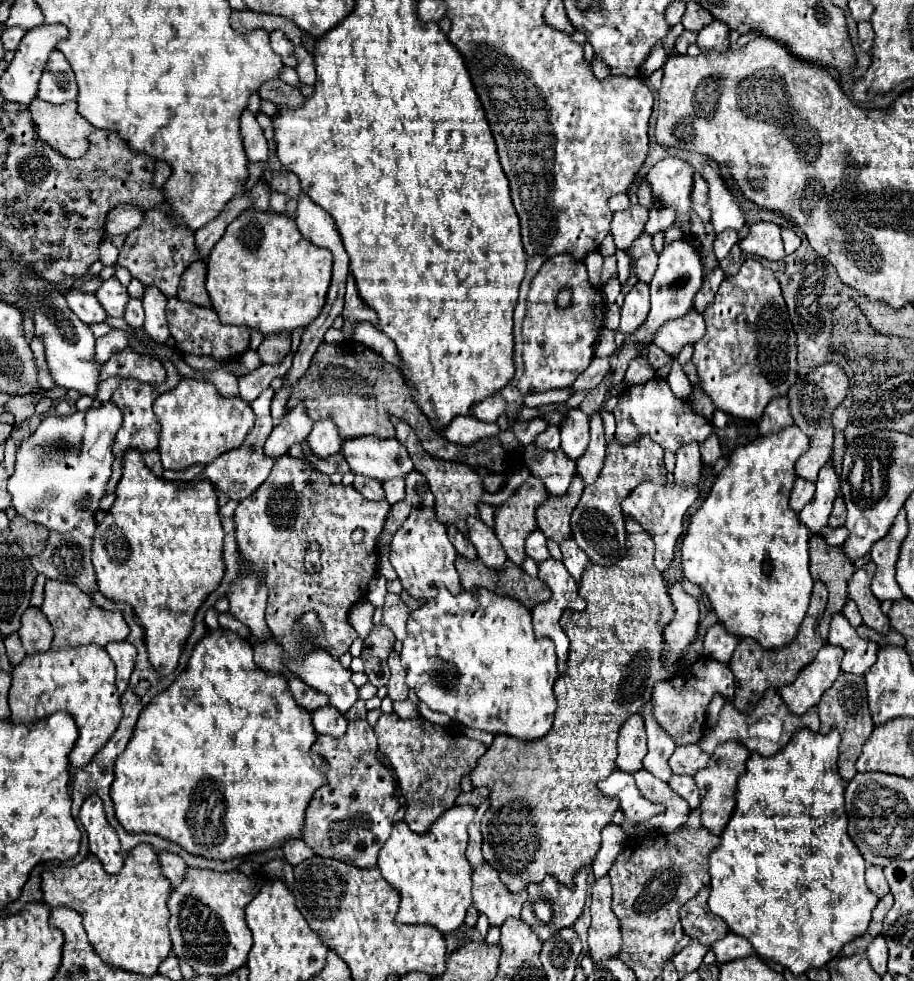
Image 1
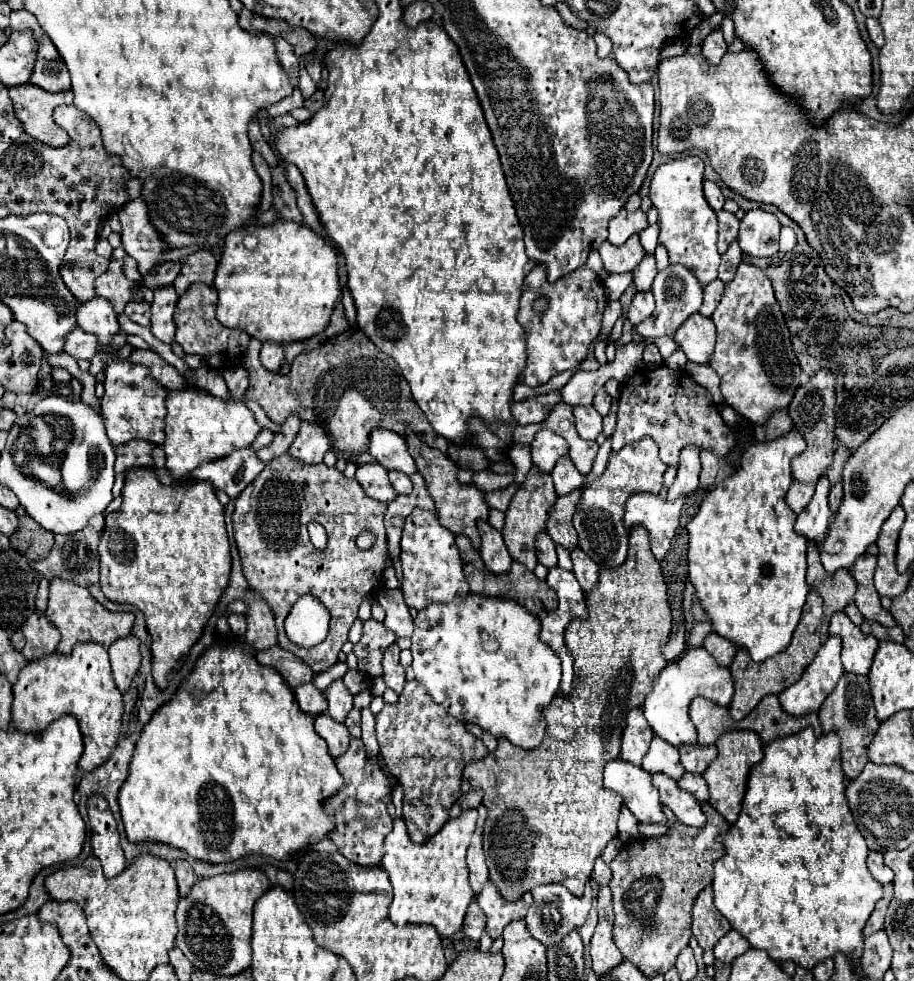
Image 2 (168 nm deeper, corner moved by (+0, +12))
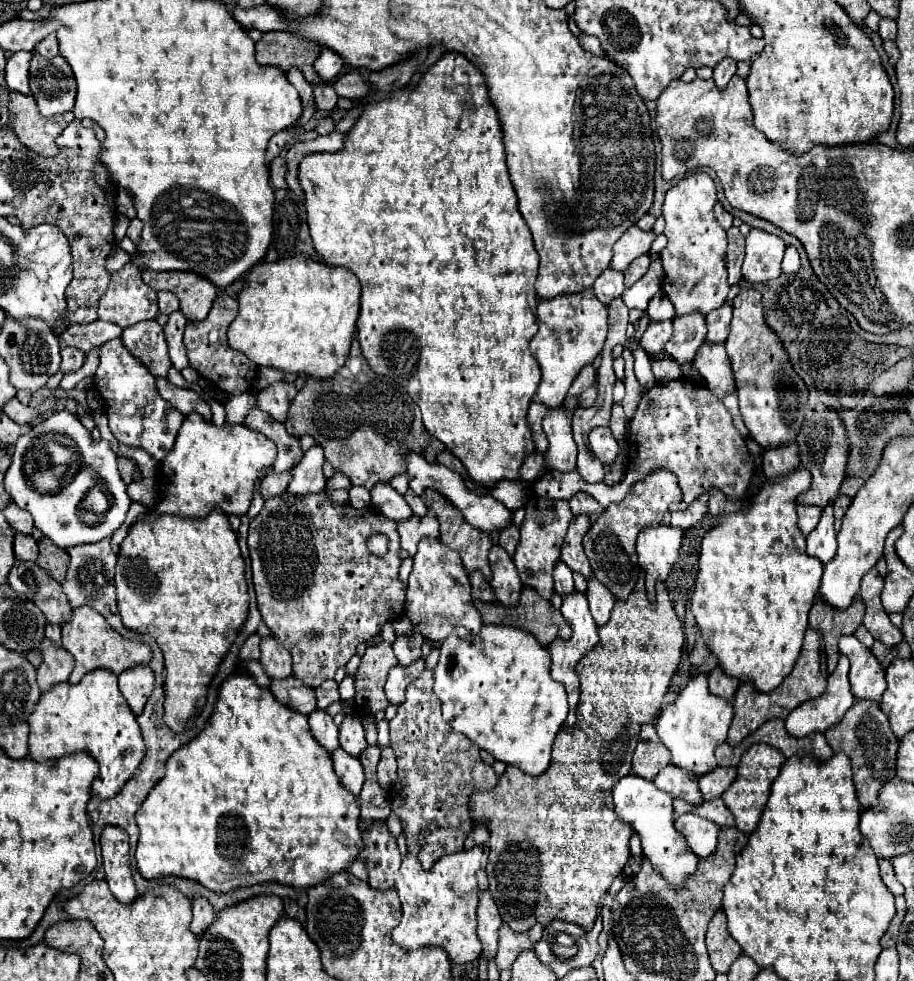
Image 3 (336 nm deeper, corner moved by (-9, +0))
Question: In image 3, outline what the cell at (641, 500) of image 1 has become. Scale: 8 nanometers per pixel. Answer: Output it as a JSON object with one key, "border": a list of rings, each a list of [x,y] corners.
{"border":[[[668,524],[646,526],[638,534],[636,552],[640,566],[646,570],[646,590],[650,598],[654,598],[654,582],[666,580],[674,562],[678,560],[680,542],[682,530]]]}

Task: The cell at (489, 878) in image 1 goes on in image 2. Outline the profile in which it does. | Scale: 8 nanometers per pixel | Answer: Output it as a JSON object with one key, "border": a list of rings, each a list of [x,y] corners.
{"border":[[[487,882],[487,886],[483,888],[483,892],[477,898],[477,904],[481,906],[481,910],[487,916],[487,934],[495,940],[503,934],[503,928],[509,922],[525,918],[529,906],[533,904],[533,898],[531,898],[531,894],[525,894],[517,902],[505,902],[501,898],[501,894],[497,892],[497,888],[491,882]]]}

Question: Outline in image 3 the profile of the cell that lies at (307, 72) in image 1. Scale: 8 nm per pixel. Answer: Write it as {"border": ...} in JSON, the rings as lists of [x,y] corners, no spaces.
{"border":[[[330,82],[312,84],[312,90],[314,90],[314,98],[316,98],[316,110],[332,110],[336,106],[338,96]]]}

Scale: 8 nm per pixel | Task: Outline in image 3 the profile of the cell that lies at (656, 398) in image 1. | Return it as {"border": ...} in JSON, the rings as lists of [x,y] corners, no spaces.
{"border":[[[690,378],[670,380],[646,390],[634,418],[630,420],[630,432],[626,440],[628,466],[620,482],[612,486],[590,484],[582,480],[576,470],[546,470],[534,482],[536,494],[544,498],[570,500],[576,492],[588,492],[600,502],[602,508],[606,508],[612,502],[620,502],[630,486],[642,480],[654,468],[666,468],[678,476],[686,504],[690,504],[694,498],[698,498],[698,494],[708,492],[710,488],[720,488],[730,498],[740,498],[748,488],[752,476],[752,456],[746,448],[744,438],[734,428],[732,416],[724,408],[724,404],[714,398],[708,388],[698,386],[698,382],[692,382]]]}

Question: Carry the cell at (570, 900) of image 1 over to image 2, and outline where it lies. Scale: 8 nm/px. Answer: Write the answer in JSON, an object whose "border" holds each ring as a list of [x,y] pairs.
{"border":[[[543,884],[543,886],[537,886],[531,894],[533,894],[533,906],[527,912],[525,924],[527,924],[529,934],[535,940],[539,940],[543,946],[559,944],[567,934],[571,934],[573,930],[579,930],[583,926],[583,922],[587,920],[587,914],[591,910],[591,888],[589,886],[587,886],[585,894],[581,898],[573,896],[561,884]]]}

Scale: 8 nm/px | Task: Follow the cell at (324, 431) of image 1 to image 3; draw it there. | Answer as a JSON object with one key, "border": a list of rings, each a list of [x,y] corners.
{"border":[[[312,446],[302,460],[292,468],[292,480],[288,484],[288,492],[292,494],[312,494],[326,488],[326,476],[324,476],[324,452],[322,446]]]}

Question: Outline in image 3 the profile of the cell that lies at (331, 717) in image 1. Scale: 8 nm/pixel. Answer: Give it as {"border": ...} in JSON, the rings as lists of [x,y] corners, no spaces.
{"border":[[[336,748],[332,754],[334,760],[334,772],[338,774],[340,782],[354,794],[358,796],[364,784],[364,770],[362,764],[356,756],[350,756],[348,752],[344,752],[342,748]]]}

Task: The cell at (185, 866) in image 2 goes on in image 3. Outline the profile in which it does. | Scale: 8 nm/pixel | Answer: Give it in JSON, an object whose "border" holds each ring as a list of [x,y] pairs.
{"border":[[[196,894],[192,898],[192,912],[194,912],[194,918],[192,918],[190,930],[198,936],[198,934],[202,934],[202,930],[206,930],[206,926],[210,926],[210,922],[214,922],[216,912],[212,910],[210,902],[206,902],[206,898],[200,894]]]}

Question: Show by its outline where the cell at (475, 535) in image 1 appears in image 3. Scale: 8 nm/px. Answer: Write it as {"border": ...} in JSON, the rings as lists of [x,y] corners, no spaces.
{"border":[[[492,546],[490,550],[490,566],[492,566],[492,588],[496,592],[496,600],[506,606],[516,606],[522,590],[522,582],[518,578],[518,570],[512,562],[512,556],[500,548]]]}

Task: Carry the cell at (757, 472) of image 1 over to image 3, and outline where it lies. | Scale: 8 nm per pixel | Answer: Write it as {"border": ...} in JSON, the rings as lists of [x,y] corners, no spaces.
{"border":[[[798,466],[796,470],[766,482],[752,500],[742,504],[738,512],[724,514],[720,524],[714,526],[702,540],[692,614],[710,652],[718,656],[724,672],[734,678],[754,682],[762,692],[774,690],[794,668],[808,628],[808,612],[820,588],[822,562],[808,556],[806,538],[796,526],[796,496],[810,488],[810,480],[810,472]]]}

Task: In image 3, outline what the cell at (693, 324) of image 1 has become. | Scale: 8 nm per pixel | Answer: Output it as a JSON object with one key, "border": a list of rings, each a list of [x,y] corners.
{"border":[[[704,342],[694,358],[696,370],[706,380],[708,388],[722,400],[726,392],[734,390],[734,376],[730,370],[730,360],[724,344]]]}

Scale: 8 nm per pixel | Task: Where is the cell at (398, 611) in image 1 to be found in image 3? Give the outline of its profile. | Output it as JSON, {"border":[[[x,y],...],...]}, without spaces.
{"border":[[[398,634],[394,642],[394,654],[398,658],[398,664],[408,666],[410,662],[416,662],[422,656],[422,642],[422,634]]]}

